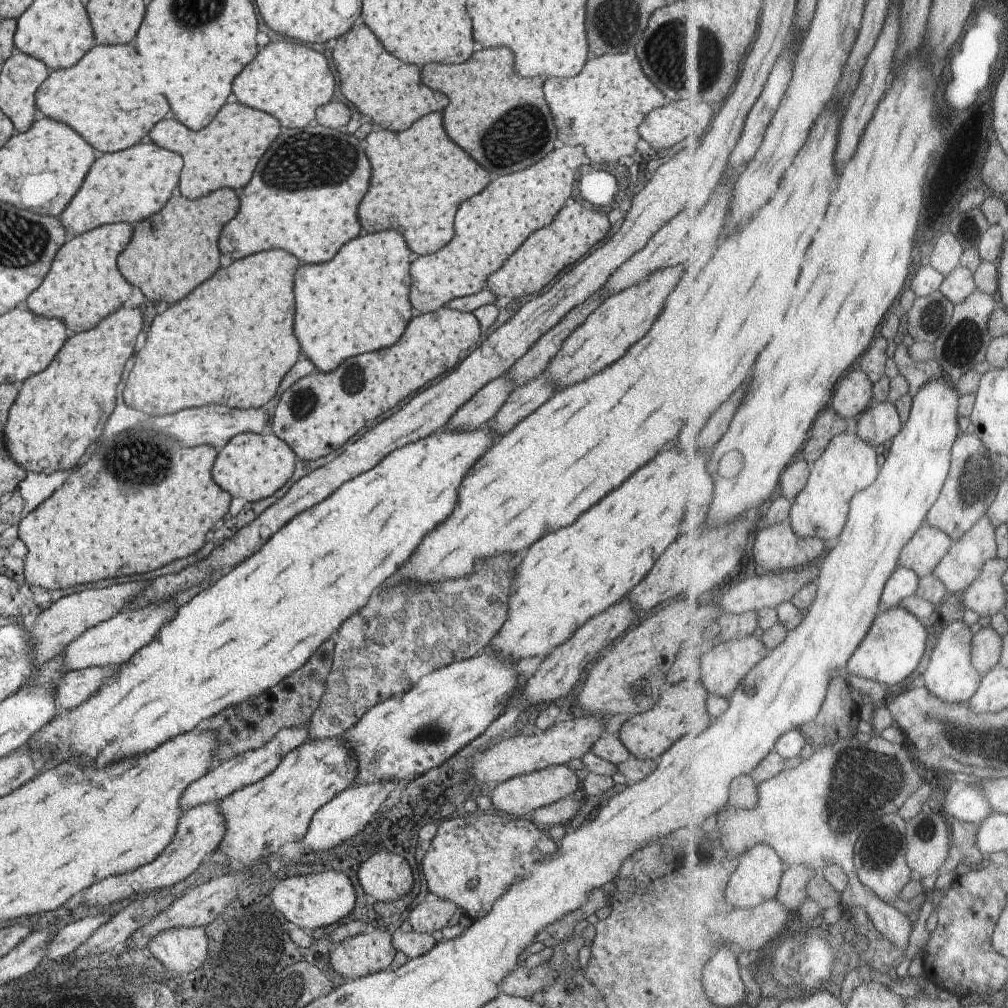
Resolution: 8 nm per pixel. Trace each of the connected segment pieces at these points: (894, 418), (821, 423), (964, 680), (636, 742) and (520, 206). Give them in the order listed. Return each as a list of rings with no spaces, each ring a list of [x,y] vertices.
[[[893,402],[874,403],[858,420],[857,433],[862,440],[880,448],[893,441],[904,428],[898,407]]]
[[[826,410],[816,421],[803,451],[799,452],[799,461],[816,462],[830,447],[831,442],[847,430],[849,430],[849,422],[845,417],[834,410]]]
[[[960,619],[951,623],[941,634],[931,658],[931,665],[920,677],[919,682],[947,704],[968,704],[983,682],[984,675],[973,666],[973,636],[975,632],[965,620]]]
[[[680,681],[675,686],[663,687],[655,706],[633,715],[621,724],[618,740],[627,753],[639,761],[655,759],[667,750],[679,736],[699,736],[711,726],[708,710],[710,692],[701,681]]]
[[[564,145],[524,170],[495,177],[481,192],[463,200],[453,218],[451,240],[433,254],[418,256],[409,266],[410,307],[419,314],[431,313],[455,298],[483,290],[487,278],[527,236],[551,223],[570,198],[575,173],[585,162],[582,147]]]

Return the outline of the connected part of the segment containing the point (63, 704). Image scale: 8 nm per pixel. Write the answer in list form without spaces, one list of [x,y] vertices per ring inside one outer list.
[[[91,666],[82,670],[65,672],[53,686],[53,703],[56,711],[71,710],[85,702],[97,688],[101,688],[111,676],[117,674],[117,667]]]

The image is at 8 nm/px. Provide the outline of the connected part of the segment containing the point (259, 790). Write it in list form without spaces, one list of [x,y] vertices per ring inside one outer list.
[[[345,736],[321,738],[321,740],[307,740],[292,752],[285,754],[274,770],[271,770],[264,778],[254,784],[243,786],[239,790],[231,792],[226,798],[219,801],[219,814],[223,816],[225,834],[213,853],[213,859],[217,860],[220,871],[238,869],[243,871],[247,866],[252,867],[253,862],[261,860],[263,856],[275,856],[279,848],[286,842],[300,840],[307,833],[309,822],[313,814],[335,796],[348,788],[355,776],[357,776],[357,760],[351,754],[351,750],[345,748]]]

